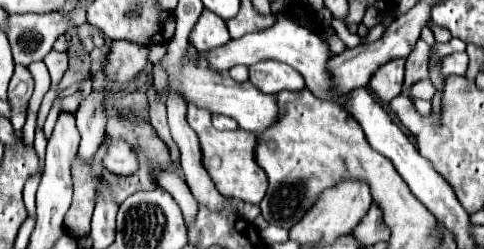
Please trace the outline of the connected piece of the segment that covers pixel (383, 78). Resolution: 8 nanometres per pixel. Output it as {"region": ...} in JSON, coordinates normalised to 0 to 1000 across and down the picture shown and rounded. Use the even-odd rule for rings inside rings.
{"region":[[[812,237],[812,253],[800,253],[795,269],[783,269],[771,293],[762,349],[791,414],[804,414],[833,365],[833,301],[837,301],[837,237]]]}

